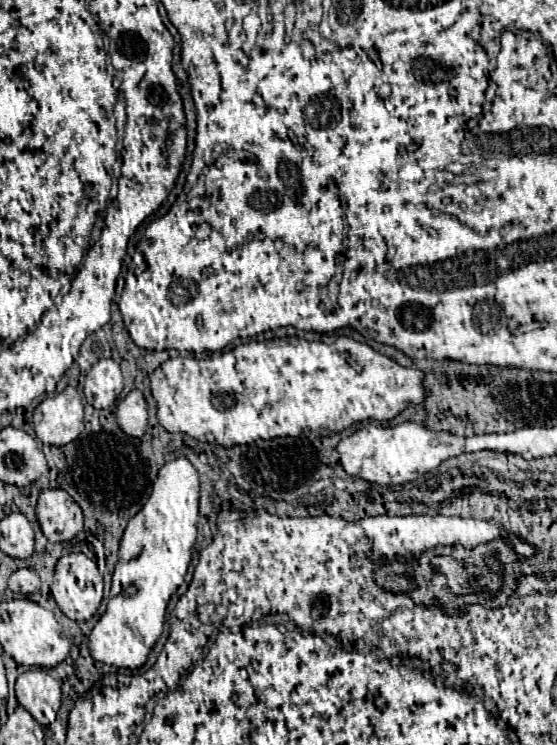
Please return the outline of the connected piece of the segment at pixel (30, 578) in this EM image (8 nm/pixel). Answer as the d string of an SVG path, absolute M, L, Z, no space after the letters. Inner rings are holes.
M20 568L12 572L8 580L8 588L16 594L32 594L40 588L40 576L30 568Z

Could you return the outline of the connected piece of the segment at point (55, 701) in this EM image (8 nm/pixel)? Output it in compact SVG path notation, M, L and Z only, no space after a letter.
M36 668L20 674L15 682L15 694L18 704L42 726L54 722L60 708L60 682L48 672Z

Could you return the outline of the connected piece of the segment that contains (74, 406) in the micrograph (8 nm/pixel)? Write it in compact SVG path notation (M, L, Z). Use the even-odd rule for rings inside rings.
M66 386L60 394L44 398L34 410L34 432L50 446L66 446L84 428L84 406L76 388Z

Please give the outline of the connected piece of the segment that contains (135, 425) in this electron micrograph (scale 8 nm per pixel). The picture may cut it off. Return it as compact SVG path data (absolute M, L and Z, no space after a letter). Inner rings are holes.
M134 388L124 400L120 400L116 408L116 420L128 436L144 436L148 426L148 404L140 390Z

